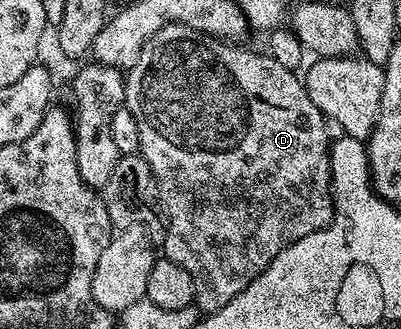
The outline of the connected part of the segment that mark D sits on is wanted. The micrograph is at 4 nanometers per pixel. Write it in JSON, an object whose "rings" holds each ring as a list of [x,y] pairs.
{"rings":[[[172,23],[163,29],[159,29],[159,33],[152,35],[144,45],[141,46],[139,53],[139,61],[135,61],[133,67],[128,68],[125,75],[125,108],[132,113],[135,121],[139,121],[139,141],[141,142],[140,156],[147,161],[147,165],[151,169],[153,179],[157,182],[156,198],[161,198],[159,202],[160,210],[163,212],[165,220],[165,237],[163,240],[164,258],[175,261],[175,265],[183,265],[183,269],[187,269],[187,273],[191,275],[191,282],[195,285],[194,304],[201,313],[212,313],[223,309],[223,305],[227,305],[227,301],[231,301],[231,297],[235,297],[239,293],[243,293],[243,289],[247,289],[247,285],[251,285],[251,281],[255,281],[255,277],[259,277],[259,273],[263,273],[263,269],[267,269],[267,265],[271,265],[271,261],[275,261],[275,257],[279,257],[279,253],[283,253],[283,249],[287,249],[287,245],[291,245],[295,241],[299,241],[303,237],[307,237],[311,233],[315,233],[319,229],[323,229],[331,220],[333,220],[333,182],[331,181],[331,161],[329,160],[329,148],[331,140],[325,131],[327,122],[321,110],[315,105],[315,101],[311,101],[311,97],[307,93],[302,76],[298,72],[291,69],[283,69],[283,65],[279,65],[279,61],[275,61],[267,53],[261,55],[257,51],[244,51],[244,46],[234,45],[225,42],[224,39],[213,39],[210,35],[205,35],[202,31],[191,29],[182,23]]]}

